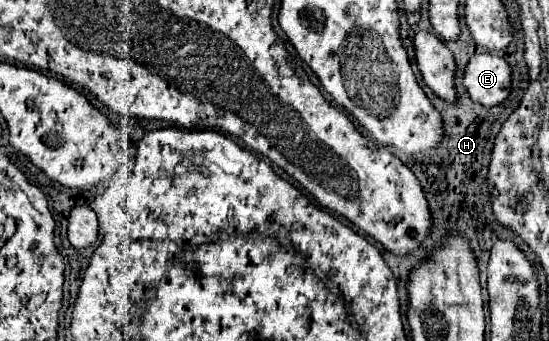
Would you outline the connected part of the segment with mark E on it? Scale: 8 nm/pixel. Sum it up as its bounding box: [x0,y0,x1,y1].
[463,53,511,107]

